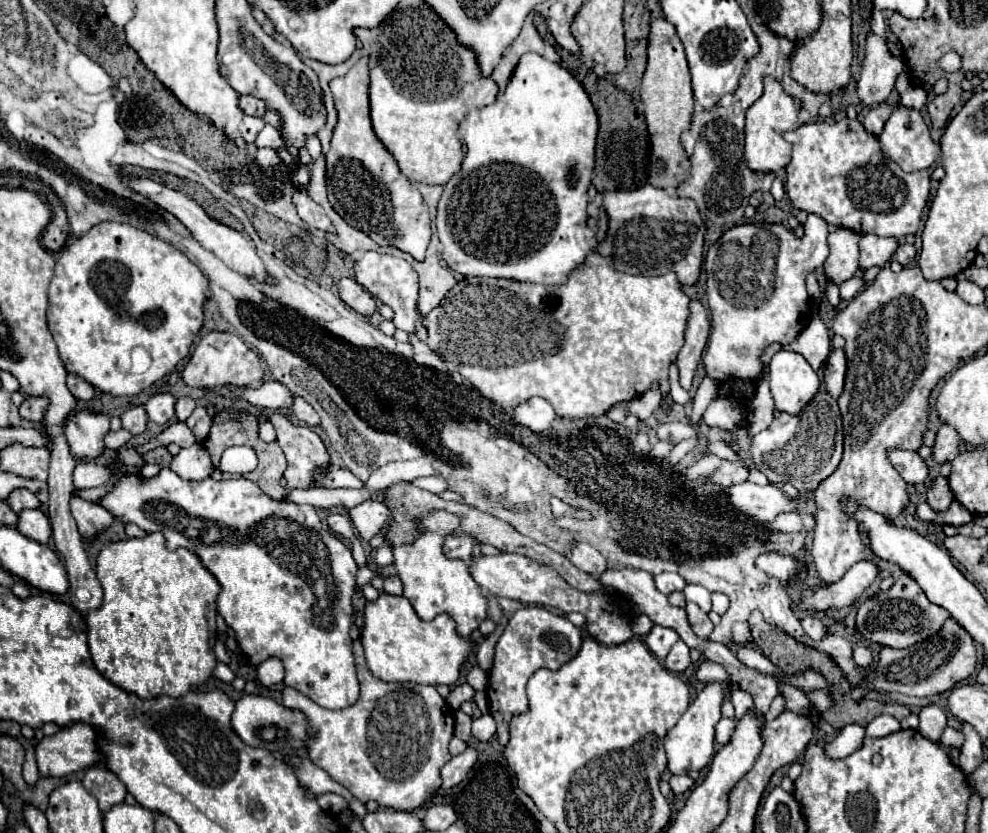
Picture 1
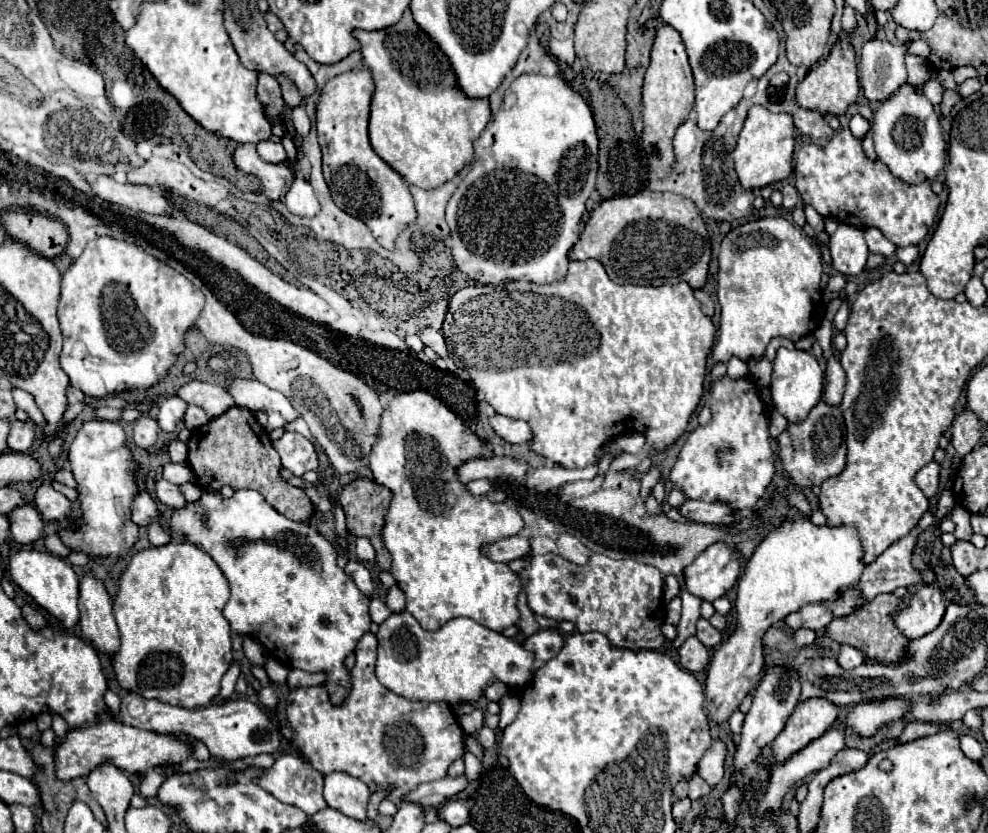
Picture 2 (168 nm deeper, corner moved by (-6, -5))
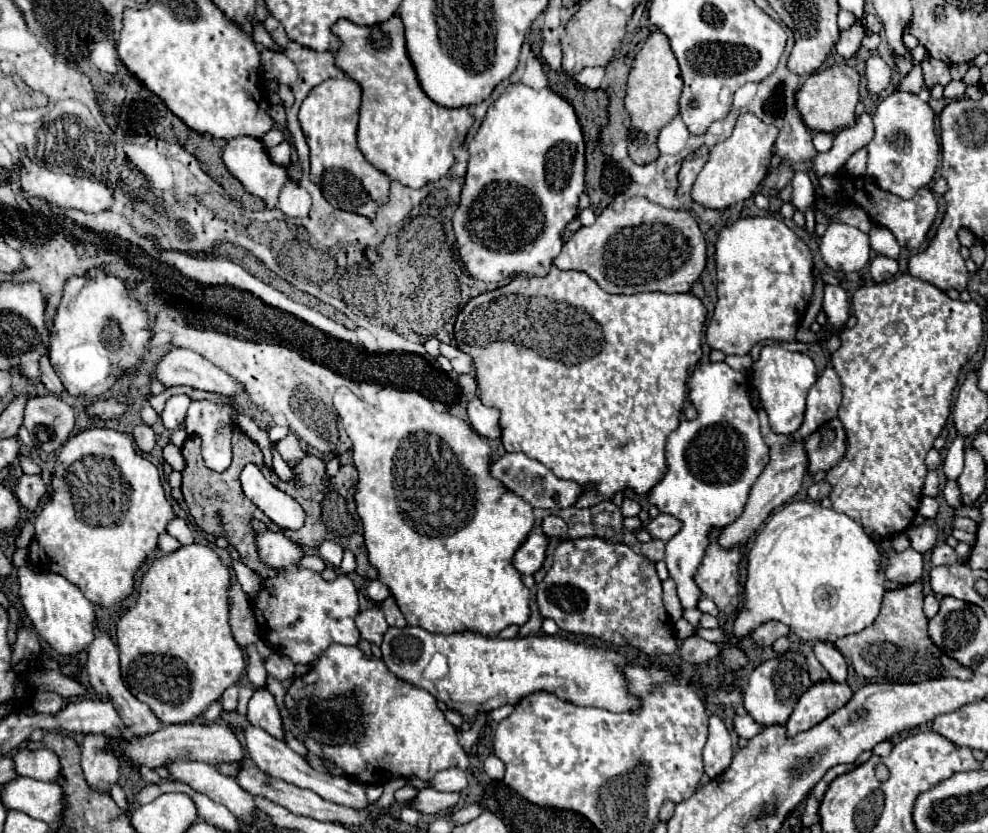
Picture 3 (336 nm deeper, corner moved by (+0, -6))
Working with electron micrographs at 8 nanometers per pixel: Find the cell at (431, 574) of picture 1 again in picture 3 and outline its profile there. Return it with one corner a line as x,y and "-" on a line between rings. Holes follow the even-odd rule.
340,387
334,393
334,407
354,445
352,455
354,455
354,465
358,469
358,485
354,501
356,501
356,511
364,525
364,545
368,551
368,561
378,571
378,581
382,581
390,589
408,625
418,625
430,633
442,633
442,635
472,631
484,637
496,637
508,625
524,625
530,619
530,591
522,583
522,575
514,569
512,557
516,549
530,535
534,527
534,513
532,507
522,497
514,495
510,489
506,489
498,479
490,475
490,461
492,461
490,445
476,431
472,431
466,421
456,419
446,411
438,411
432,405
432,401
428,401
416,391
400,391
394,387
384,387
378,393
378,399
368,403
358,399
350,389

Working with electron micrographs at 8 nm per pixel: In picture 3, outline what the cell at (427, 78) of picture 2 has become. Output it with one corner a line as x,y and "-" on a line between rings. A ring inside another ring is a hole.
394,15
372,27
338,19
332,25
332,33
342,41
334,51
336,65
362,87
358,147
364,157
390,179
412,189
420,189
426,183
448,175
456,161
452,147
464,143
474,117
466,107
446,109
436,105
420,89
414,67
408,59
402,19

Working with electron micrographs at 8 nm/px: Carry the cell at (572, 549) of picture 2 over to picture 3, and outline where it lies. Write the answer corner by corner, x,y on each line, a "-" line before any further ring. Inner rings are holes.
556,515
544,517
544,521
542,521
542,531
544,531
548,537
560,537
562,541
570,539
570,537
568,537
568,525
566,525
560,517
556,517

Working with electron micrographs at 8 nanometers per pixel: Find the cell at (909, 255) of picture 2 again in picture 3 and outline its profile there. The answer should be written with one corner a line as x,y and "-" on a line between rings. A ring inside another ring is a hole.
874,225
870,229
870,245
880,255
886,255
892,259
898,259
898,255
900,255
900,245
898,245
896,237
892,235
890,229
886,229
882,225

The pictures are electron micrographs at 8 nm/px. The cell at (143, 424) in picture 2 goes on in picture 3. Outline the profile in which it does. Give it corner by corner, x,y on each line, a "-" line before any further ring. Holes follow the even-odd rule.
142,423
142,425
134,427
134,441
144,453
150,453
154,449
154,445
156,445
156,435
154,435
152,427

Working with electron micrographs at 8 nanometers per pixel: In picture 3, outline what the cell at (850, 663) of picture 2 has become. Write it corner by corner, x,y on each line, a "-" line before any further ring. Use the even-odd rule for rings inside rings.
816,643
814,655
822,663
822,667
830,673
830,679
834,679
838,683
846,681
846,661
832,643

